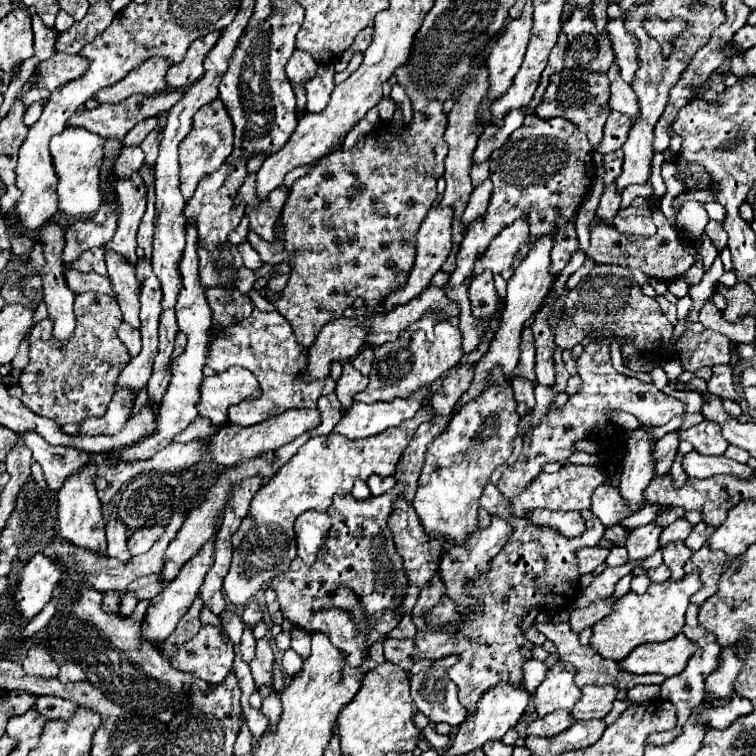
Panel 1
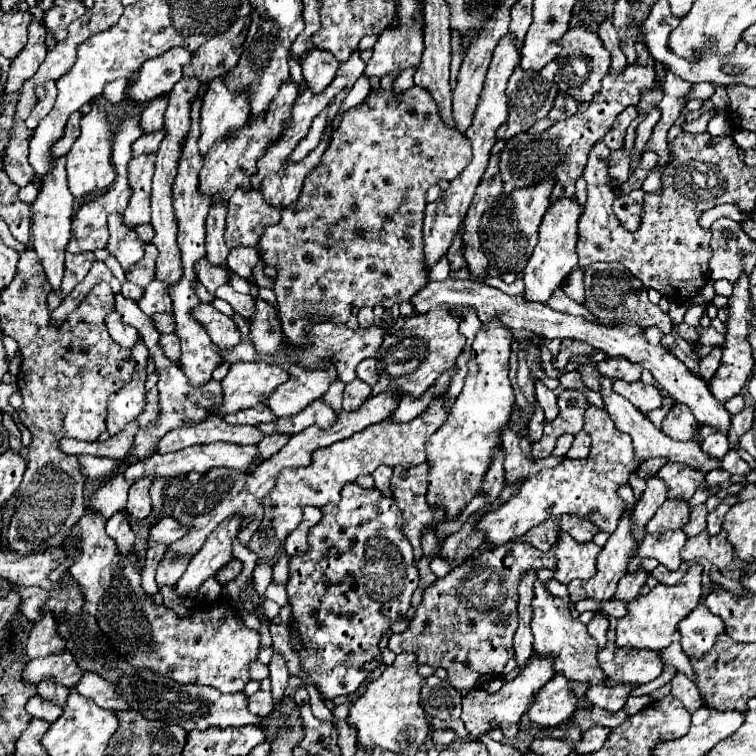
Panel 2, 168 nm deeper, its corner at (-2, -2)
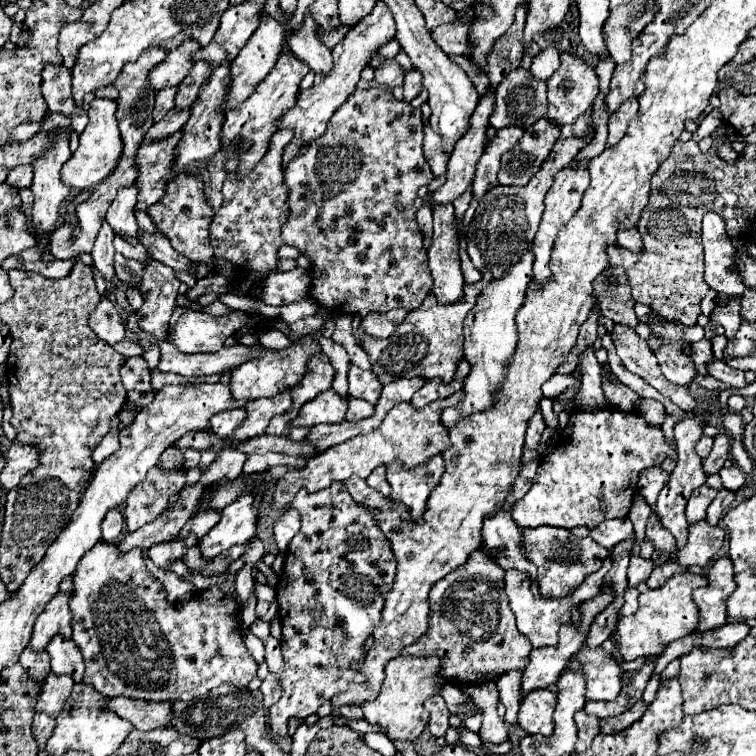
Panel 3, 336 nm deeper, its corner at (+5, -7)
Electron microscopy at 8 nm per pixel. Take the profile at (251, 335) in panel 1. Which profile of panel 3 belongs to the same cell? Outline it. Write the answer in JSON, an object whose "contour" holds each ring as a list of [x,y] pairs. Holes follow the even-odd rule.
{"contour":[[[236,408],[236,410],[226,410],[226,412],[218,412],[218,416],[214,416],[210,420],[210,430],[216,434],[216,436],[222,436],[222,438],[228,438],[234,428],[246,418],[246,410],[244,408]]]}

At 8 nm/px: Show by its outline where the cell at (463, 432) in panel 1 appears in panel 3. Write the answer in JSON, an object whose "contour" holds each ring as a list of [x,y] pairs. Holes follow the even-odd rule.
{"contour":[[[528,244],[526,254],[522,254],[522,258],[508,272],[504,272],[504,276],[490,280],[486,284],[486,288],[478,294],[476,306],[470,310],[470,316],[466,316],[464,356],[472,364],[472,370],[462,386],[464,400],[442,412],[442,424],[446,428],[454,428],[456,422],[460,422],[462,418],[494,406],[496,390],[500,388],[506,376],[506,360],[514,354],[514,348],[516,348],[518,330],[516,330],[514,316],[518,308],[524,304],[526,286],[532,280],[532,262],[534,262],[534,252],[532,252],[532,246]]]}

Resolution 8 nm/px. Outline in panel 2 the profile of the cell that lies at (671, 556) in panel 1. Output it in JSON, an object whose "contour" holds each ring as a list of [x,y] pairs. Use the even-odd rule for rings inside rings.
{"contour":[[[681,529],[677,531],[669,531],[665,535],[661,535],[659,539],[653,537],[653,535],[647,535],[643,539],[643,543],[639,545],[637,549],[637,559],[643,559],[643,557],[653,557],[657,559],[661,565],[665,565],[667,569],[673,569],[677,571],[679,565],[681,565],[681,557],[679,557],[679,551],[681,547],[685,545],[687,537]]]}

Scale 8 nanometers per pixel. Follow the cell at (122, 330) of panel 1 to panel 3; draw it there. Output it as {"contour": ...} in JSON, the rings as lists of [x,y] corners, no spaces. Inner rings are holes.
{"contour":[[[102,296],[102,300],[96,306],[96,310],[90,314],[88,324],[98,334],[98,338],[108,342],[110,346],[114,346],[116,342],[124,340],[126,324],[124,324],[116,304],[110,302],[106,296]]]}

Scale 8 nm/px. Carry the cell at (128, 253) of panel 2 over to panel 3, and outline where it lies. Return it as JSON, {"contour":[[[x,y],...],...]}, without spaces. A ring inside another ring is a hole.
{"contour":[[[132,184],[132,188],[120,188],[118,196],[110,204],[106,212],[106,220],[112,226],[112,230],[120,236],[136,236],[138,224],[134,218],[134,200],[138,196],[138,186]]]}

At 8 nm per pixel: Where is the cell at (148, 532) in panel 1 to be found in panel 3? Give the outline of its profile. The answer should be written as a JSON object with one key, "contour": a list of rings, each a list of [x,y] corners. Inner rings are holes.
{"contour":[[[202,508],[192,520],[190,524],[186,524],[180,532],[180,536],[184,536],[186,532],[196,534],[196,538],[202,538],[206,532],[210,532],[210,528],[220,520],[220,512],[210,512],[208,508]]]}

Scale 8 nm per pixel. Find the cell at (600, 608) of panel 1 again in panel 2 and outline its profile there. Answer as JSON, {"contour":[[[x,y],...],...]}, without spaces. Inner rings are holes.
{"contour":[[[637,569],[635,573],[627,573],[619,579],[619,585],[617,585],[617,595],[613,595],[613,599],[619,599],[619,601],[633,601],[635,597],[639,597],[639,591],[641,587],[645,585],[645,579],[647,579],[647,571],[645,569]]]}

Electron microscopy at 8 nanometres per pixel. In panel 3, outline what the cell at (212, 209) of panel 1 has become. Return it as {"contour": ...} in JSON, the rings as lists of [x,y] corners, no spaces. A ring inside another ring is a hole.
{"contour":[[[282,52],[276,66],[254,90],[254,96],[250,96],[246,104],[238,104],[238,108],[230,108],[230,112],[226,112],[226,122],[222,126],[222,148],[226,148],[232,140],[252,140],[254,142],[250,150],[242,152],[240,176],[246,176],[250,168],[254,168],[256,162],[264,156],[270,136],[278,130],[278,120],[282,118],[282,112],[288,112],[294,106],[294,100],[300,92],[300,82],[308,72],[310,68],[306,68],[302,60],[292,56],[292,52]]]}

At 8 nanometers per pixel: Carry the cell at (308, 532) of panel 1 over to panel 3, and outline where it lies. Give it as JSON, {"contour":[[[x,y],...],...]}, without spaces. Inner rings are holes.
{"contour":[[[294,508],[286,510],[274,522],[274,538],[276,538],[276,544],[278,544],[280,552],[286,552],[290,540],[296,536],[298,530],[300,530],[300,516],[298,516],[298,510],[294,510]]]}

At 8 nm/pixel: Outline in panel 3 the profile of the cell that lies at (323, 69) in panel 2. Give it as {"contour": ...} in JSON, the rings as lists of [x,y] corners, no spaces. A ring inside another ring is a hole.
{"contour":[[[306,12],[306,24],[292,32],[288,38],[288,46],[292,54],[304,60],[314,72],[330,72],[332,68],[332,54],[330,50],[318,40],[318,32],[314,32],[314,20],[310,20],[310,12]]]}

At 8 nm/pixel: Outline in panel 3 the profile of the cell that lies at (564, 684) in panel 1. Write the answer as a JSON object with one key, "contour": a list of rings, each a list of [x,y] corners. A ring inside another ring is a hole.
{"contour":[[[548,688],[530,692],[530,696],[522,698],[522,704],[518,710],[518,726],[526,734],[552,736],[554,704],[556,704],[556,692],[552,692]]]}

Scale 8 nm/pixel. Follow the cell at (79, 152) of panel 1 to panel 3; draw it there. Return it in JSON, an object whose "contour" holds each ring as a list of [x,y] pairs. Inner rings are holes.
{"contour":[[[94,98],[90,102],[90,108],[88,108],[90,122],[80,134],[80,146],[62,168],[62,180],[70,184],[74,190],[86,190],[94,184],[100,184],[114,170],[114,164],[118,164],[118,156],[122,156],[122,138],[120,138],[118,120],[114,112],[116,112],[114,100]]]}

